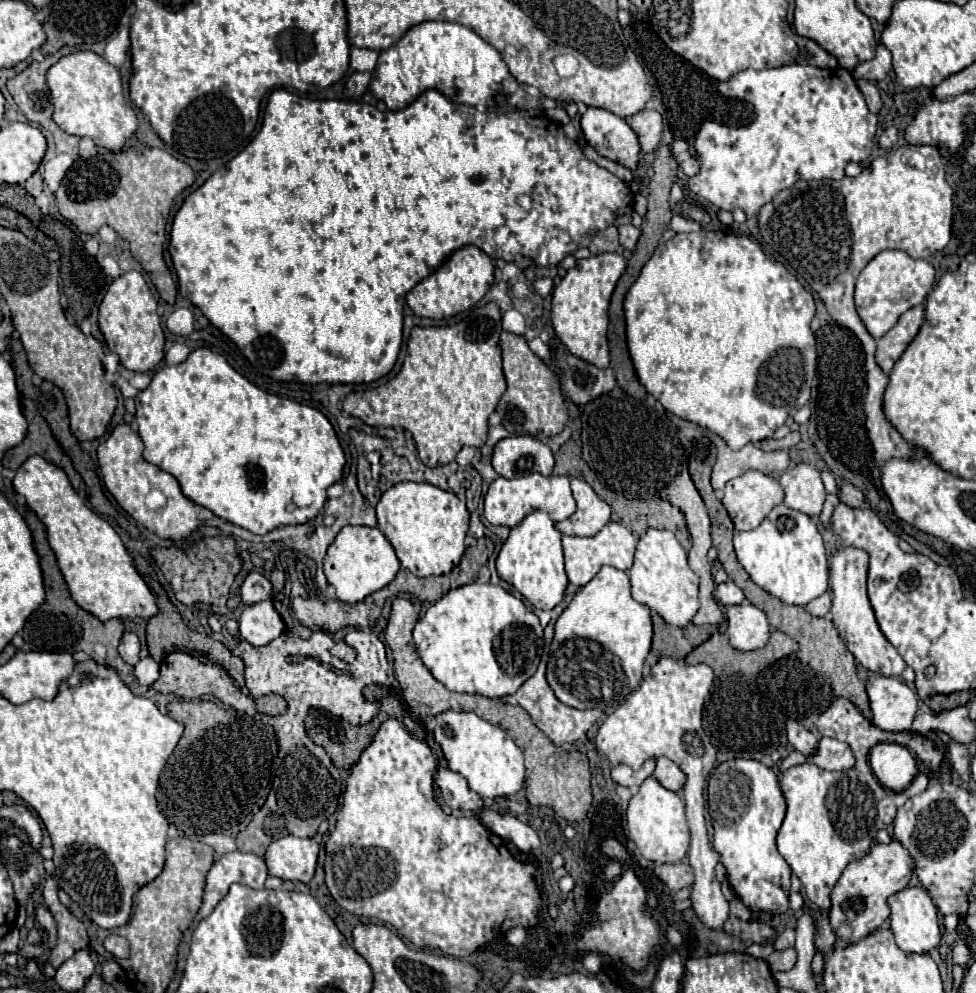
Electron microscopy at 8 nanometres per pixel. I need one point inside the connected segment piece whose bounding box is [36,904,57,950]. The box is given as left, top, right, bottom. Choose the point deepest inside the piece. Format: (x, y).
(44, 917)

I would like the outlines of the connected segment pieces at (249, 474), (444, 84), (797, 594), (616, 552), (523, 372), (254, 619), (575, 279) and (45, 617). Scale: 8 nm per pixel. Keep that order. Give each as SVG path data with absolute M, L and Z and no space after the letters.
M197 348L189 354L189 358L181 364L175 366L165 366L161 368L151 384L139 392L139 396L135 398L137 404L137 426L139 426L139 436L145 444L145 452L143 458L155 466L159 466L161 470L169 472L171 476L177 478L177 482L181 484L183 494L193 500L195 504L209 508L211 512L215 512L219 518L223 518L225 522L231 522L235 526L241 526L253 534L267 534L273 528L279 526L293 526L293 524L307 524L311 520L315 520L319 516L319 512L323 510L325 502L327 502L327 488L333 486L337 480L341 480L343 474L343 466L345 466L345 454L343 448L337 440L337 434L331 426L331 422L315 408L309 408L305 404L299 404L295 400L287 400L287 398L279 398L273 396L269 392L259 390L255 384L251 384L247 378L243 378L235 368L229 366L229 362L225 360L225 356L209 350L209 348Z
M421 22L395 46L379 54L371 78L371 92L383 100L389 110L403 110L429 88L443 92L453 102L487 108L495 104L495 96L499 94L511 98L519 90L519 82L511 76L501 54L471 28L453 22Z
M785 504L775 506L755 530L737 532L733 544L737 560L751 580L785 604L805 606L813 598L821 596L829 586L827 552L817 522L803 512L787 508Z
M619 522L605 524L595 536L581 538L581 536L563 536L563 552L565 552L565 570L569 576L569 582L575 586L585 586L601 566L613 566L619 570L629 570L633 564L637 548L637 538L629 528L625 528Z
M501 332L503 350L503 372L507 378L507 392L497 404L497 414L503 418L503 426L511 434L537 436L541 430L545 436L557 436L567 424L567 402L561 392L561 384L555 372L535 356L523 336Z
M263 600L257 604L247 606L239 616L239 632L241 636L255 644L265 646L275 640L285 630L285 624L277 610L273 608L271 600Z
M605 252L587 260L579 260L577 266L571 268L567 276L559 282L559 286L555 286L553 290L551 316L557 338L567 346L567 350L573 356L597 368L607 368L611 362L607 340L607 326L609 326L607 308L611 294L617 286L617 280L621 278L623 272L625 272L625 258L621 258L619 254Z
M13 494L13 498L9 498L9 500L11 500L11 504L13 504L21 514L25 514L25 520L27 520L31 532L33 532L33 542L35 542L35 550L37 550L37 554L39 554L39 562L41 562L41 570L43 570L43 582L45 582L45 592L47 592L45 602L29 616L25 628L21 630L21 636L23 636L23 640L25 640L23 650L25 650L25 652L31 652L31 650L33 650L33 652L43 652L43 650L45 650L45 652L69 652L69 654L83 650L83 652L87 652L87 654L93 654L97 644L103 644L103 646L109 644L105 662L107 662L111 668L115 668L115 670L119 672L121 680L131 688L133 694L143 696L143 694L147 692L147 688L137 682L137 678L135 678L135 668L133 668L133 666L127 666L127 664L121 660L121 656L119 656L119 652L117 652L117 646L115 646L115 642L123 636L123 630L125 630L125 628L121 626L121 622L119 622L119 620L107 620L105 624L99 624L99 620L97 620L93 614L89 614L89 612L85 612L83 608L77 606L77 602L71 598L69 590L67 590L67 584L65 584L65 580L63 580L63 574L61 574L61 570L59 570L59 566L57 566L57 558L55 558L55 554L53 554L53 550L51 550L51 546L49 546L49 542L47 542L47 530L45 530L43 522L37 518L35 512L31 512L31 510L27 508L27 504L23 502L21 496Z

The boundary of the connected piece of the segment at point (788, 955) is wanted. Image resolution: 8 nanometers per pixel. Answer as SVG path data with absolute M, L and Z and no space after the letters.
M787 948L783 952L773 952L769 958L767 958L769 966L773 972L789 972L795 962L797 962L797 956L795 956L795 950L793 948Z

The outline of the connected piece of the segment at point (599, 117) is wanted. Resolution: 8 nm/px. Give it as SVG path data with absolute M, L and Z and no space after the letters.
M587 108L581 118L585 140L605 158L623 164L629 170L639 166L639 138L627 120L603 108Z

